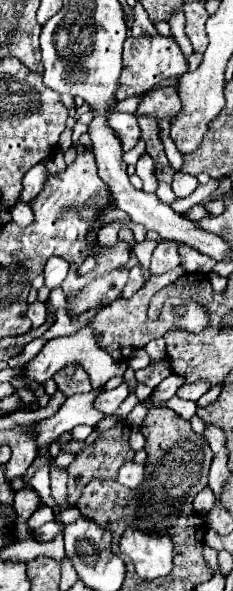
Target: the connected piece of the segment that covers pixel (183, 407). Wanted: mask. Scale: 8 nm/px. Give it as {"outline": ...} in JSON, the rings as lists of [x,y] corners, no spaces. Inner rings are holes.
{"outline":[[[176,396],[172,398],[172,400],[168,400],[168,402],[164,402],[164,404],[147,404],[148,409],[153,407],[162,407],[162,406],[170,406],[172,410],[176,410],[184,420],[190,420],[194,414],[196,414],[196,404],[194,402],[186,402],[186,400],[178,400]]]}

